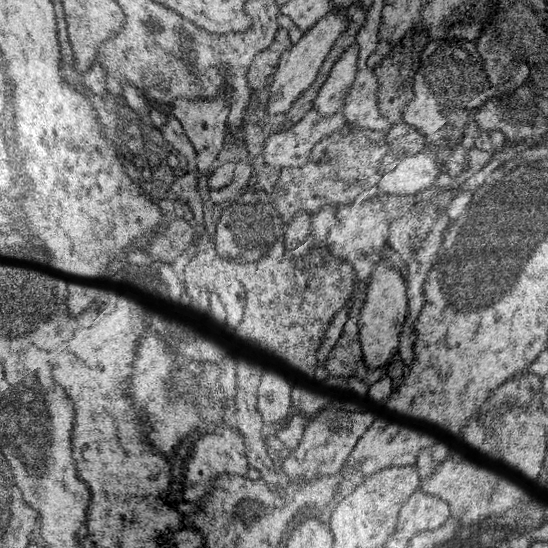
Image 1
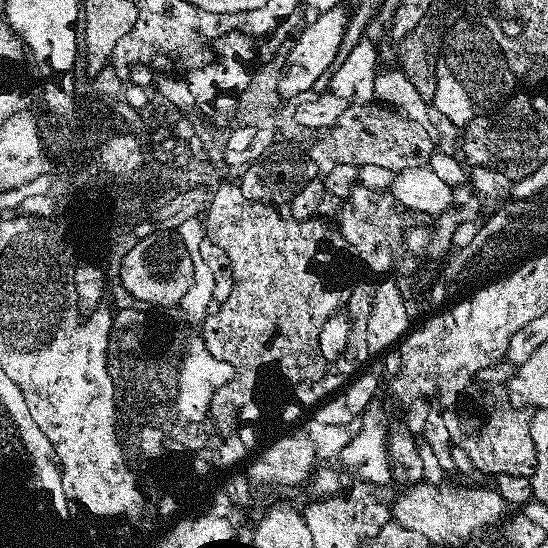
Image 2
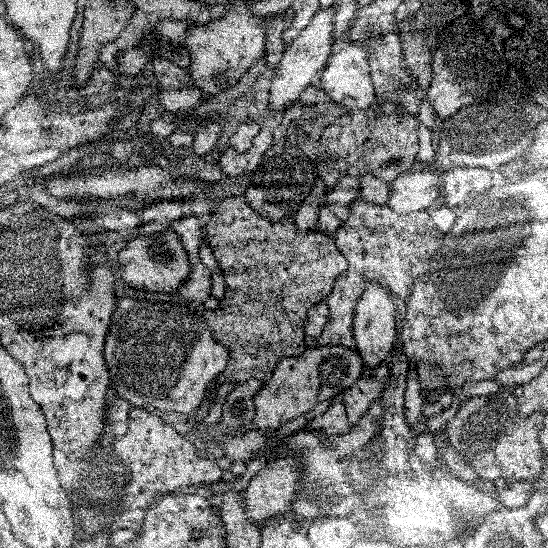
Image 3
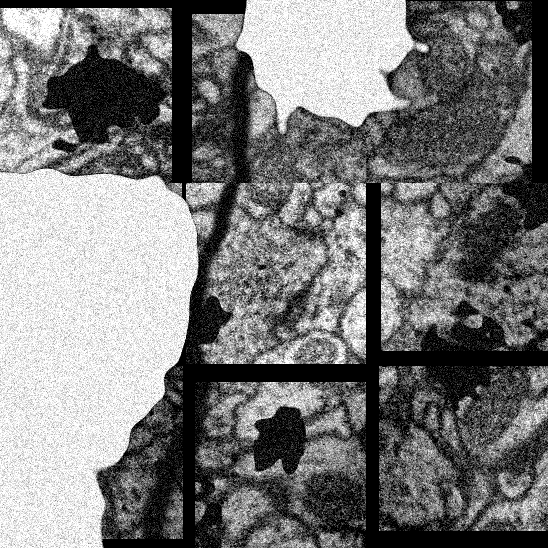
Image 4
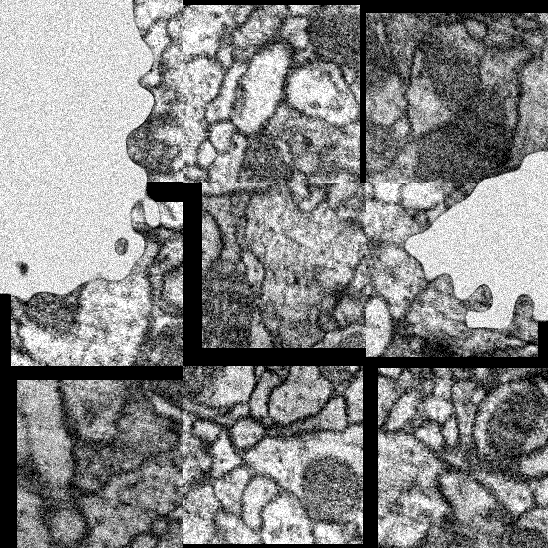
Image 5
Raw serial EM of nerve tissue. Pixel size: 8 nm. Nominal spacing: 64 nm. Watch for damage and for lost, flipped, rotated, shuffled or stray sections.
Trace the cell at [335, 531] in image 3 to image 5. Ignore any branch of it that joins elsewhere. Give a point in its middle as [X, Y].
[330, 538]

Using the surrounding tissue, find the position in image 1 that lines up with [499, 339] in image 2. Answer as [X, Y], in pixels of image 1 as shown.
[533, 333]

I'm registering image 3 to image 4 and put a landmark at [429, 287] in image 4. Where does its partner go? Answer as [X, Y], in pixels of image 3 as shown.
[422, 305]

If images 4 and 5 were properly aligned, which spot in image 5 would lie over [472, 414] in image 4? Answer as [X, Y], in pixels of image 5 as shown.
[493, 426]

